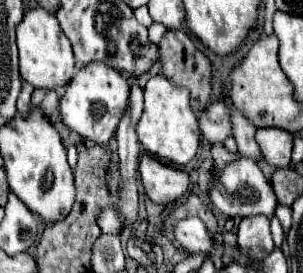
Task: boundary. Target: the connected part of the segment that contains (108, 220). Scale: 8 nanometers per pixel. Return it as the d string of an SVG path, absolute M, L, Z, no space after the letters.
M104 212L102 214L102 220L100 220L100 228L102 228L102 232L118 232L118 228L120 228L120 222L114 218L114 212Z

